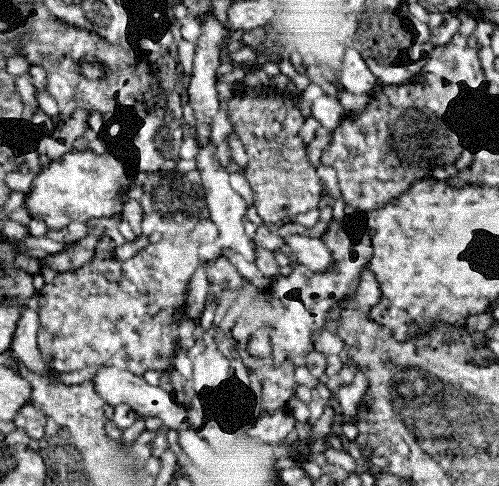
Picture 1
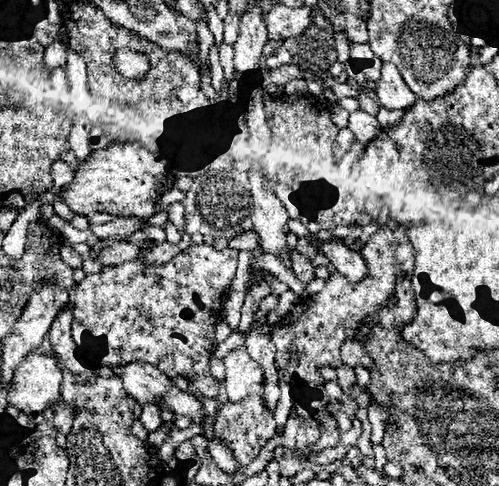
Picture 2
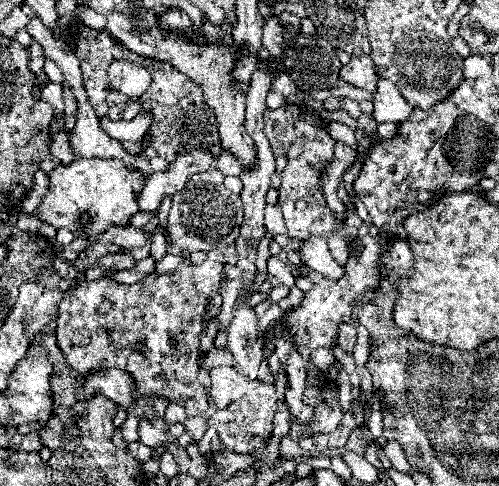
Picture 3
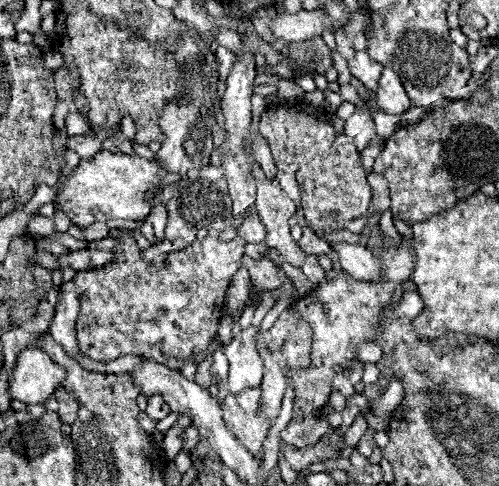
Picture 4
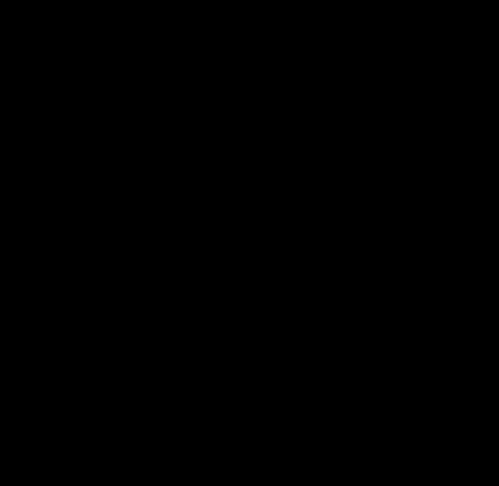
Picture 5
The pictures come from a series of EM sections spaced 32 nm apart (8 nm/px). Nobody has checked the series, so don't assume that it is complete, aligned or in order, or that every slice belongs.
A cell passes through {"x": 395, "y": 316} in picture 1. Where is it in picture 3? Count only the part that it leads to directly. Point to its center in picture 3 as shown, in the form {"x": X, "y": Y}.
{"x": 478, "y": 270}

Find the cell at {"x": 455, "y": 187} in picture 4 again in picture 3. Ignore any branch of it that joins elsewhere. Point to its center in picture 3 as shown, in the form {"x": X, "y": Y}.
{"x": 465, "y": 132}

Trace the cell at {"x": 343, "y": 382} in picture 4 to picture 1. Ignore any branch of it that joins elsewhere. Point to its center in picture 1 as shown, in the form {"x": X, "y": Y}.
{"x": 303, "y": 374}

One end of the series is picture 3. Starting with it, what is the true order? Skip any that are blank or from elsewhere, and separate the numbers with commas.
3, 2, 1, 4

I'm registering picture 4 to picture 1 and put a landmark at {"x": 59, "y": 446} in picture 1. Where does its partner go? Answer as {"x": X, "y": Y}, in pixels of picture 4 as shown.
{"x": 90, "y": 434}

